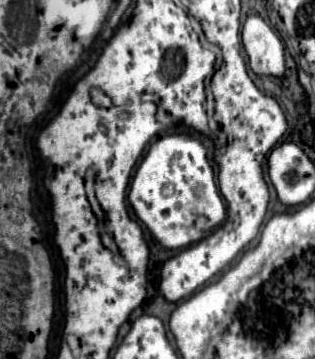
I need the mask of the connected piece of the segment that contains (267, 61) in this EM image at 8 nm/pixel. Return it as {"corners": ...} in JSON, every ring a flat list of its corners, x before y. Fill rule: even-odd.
{"corners":[[247,16,241,30,241,40,249,58,249,68,257,76,283,76,283,42,261,16]]}

